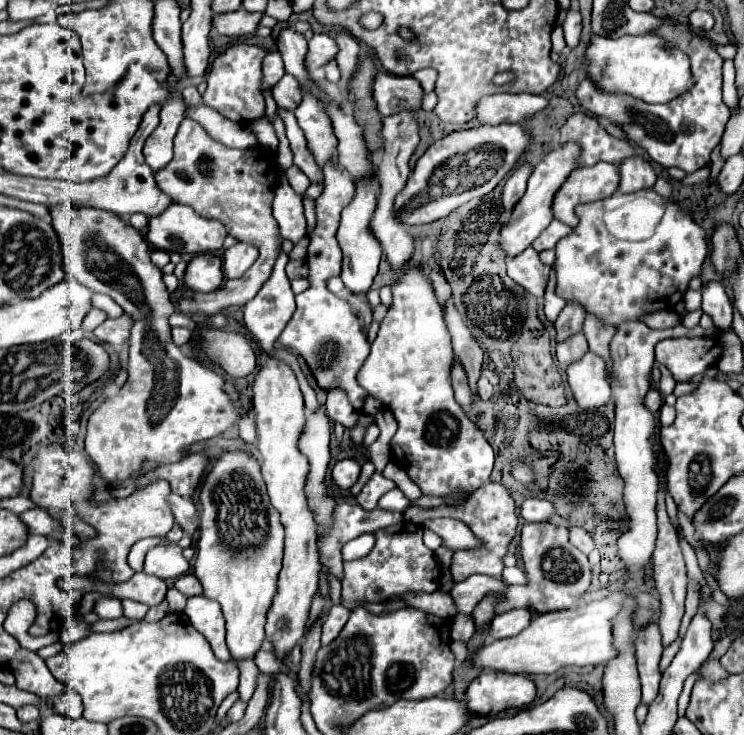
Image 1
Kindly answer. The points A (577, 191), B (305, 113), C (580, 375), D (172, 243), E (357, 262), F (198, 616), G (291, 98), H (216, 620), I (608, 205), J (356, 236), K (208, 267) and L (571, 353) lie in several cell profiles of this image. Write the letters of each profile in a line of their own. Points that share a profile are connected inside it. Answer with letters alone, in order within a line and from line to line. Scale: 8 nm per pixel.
A
B
C
D
E J
F H
G
I
K
L

